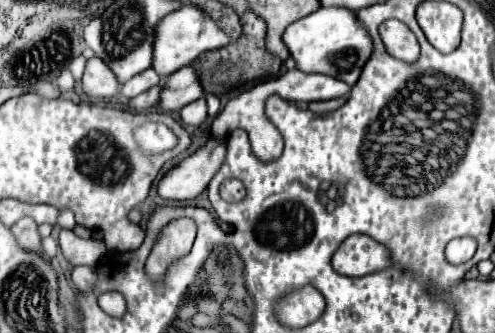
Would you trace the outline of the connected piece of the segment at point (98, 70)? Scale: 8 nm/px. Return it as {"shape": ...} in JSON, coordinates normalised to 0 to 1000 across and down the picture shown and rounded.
{"shape":[[[182,174],[174,186],[174,210],[166,228],[166,270],[182,294],[222,294],[242,276],[242,252],[230,216],[198,174]]]}

